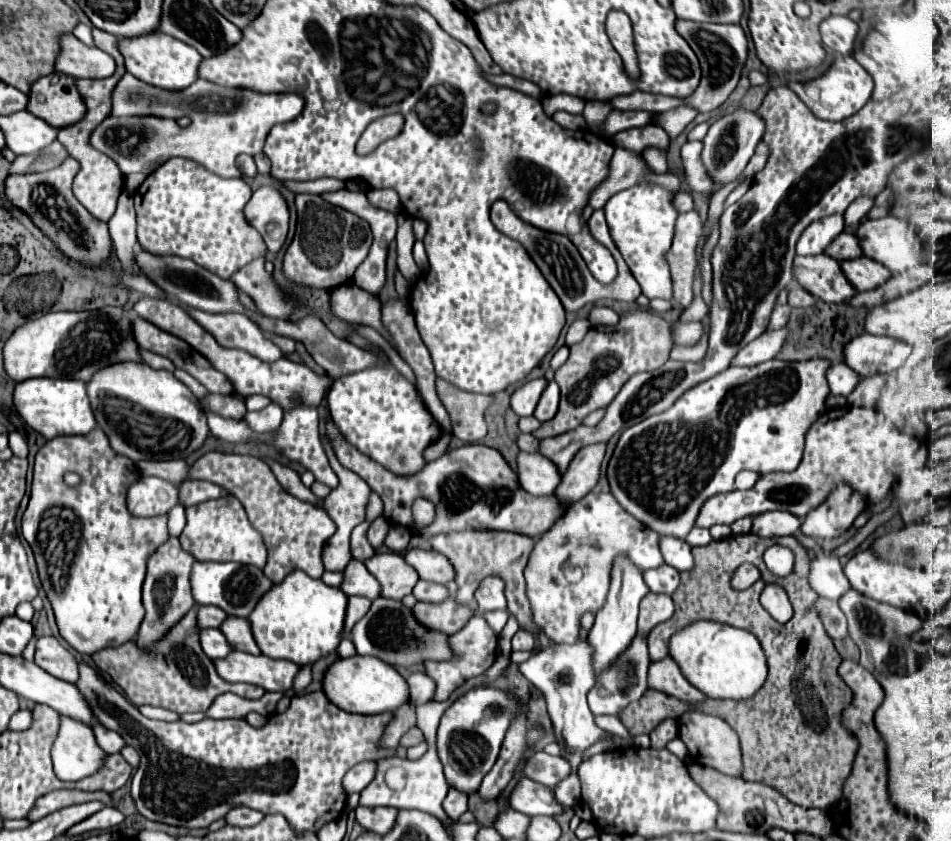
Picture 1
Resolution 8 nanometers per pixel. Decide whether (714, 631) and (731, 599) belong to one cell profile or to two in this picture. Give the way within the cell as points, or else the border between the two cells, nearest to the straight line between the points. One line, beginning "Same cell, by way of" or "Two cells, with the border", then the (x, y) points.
Two cells, with the border (675, 634), (678, 630), (692, 622), (715, 620), (729, 624), (734, 628), (746, 630), (746, 632), (754, 634), (756, 638)

